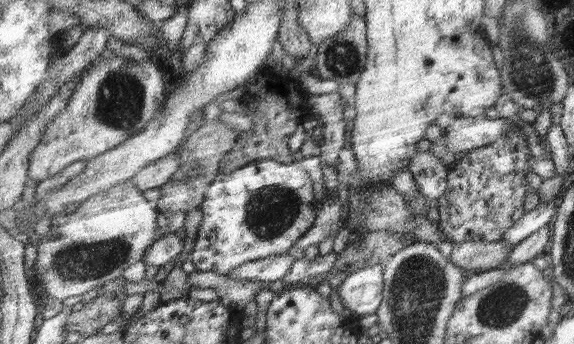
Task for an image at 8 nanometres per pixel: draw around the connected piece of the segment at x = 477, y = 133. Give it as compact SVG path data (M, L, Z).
M484 115L475 118L460 117L451 126L444 128L446 139L444 145L450 151L470 151L490 145L497 139L509 134L511 123L506 118L487 119Z

